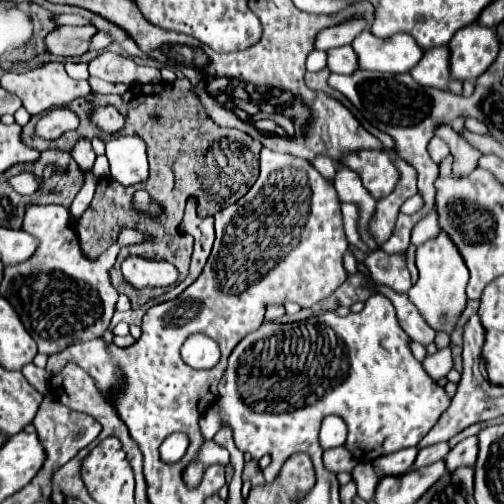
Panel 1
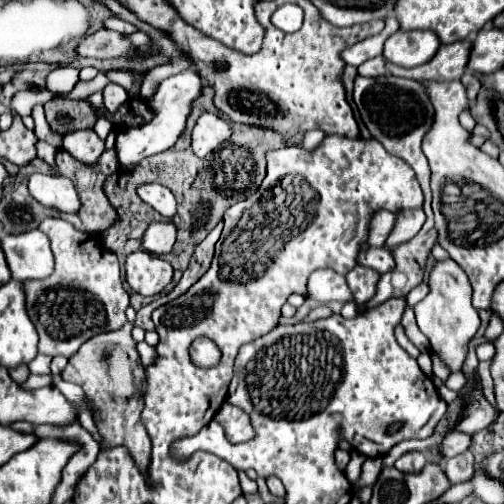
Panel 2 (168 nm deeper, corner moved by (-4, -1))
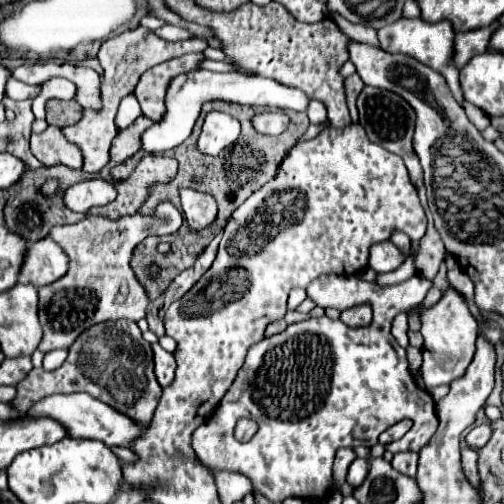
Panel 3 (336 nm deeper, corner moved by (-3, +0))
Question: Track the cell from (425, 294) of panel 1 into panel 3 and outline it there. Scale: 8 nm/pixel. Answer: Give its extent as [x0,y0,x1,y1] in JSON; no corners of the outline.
[421,286,479,388]

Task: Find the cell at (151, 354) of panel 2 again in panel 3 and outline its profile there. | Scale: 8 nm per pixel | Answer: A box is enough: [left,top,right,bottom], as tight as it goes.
[151,344,175,386]

